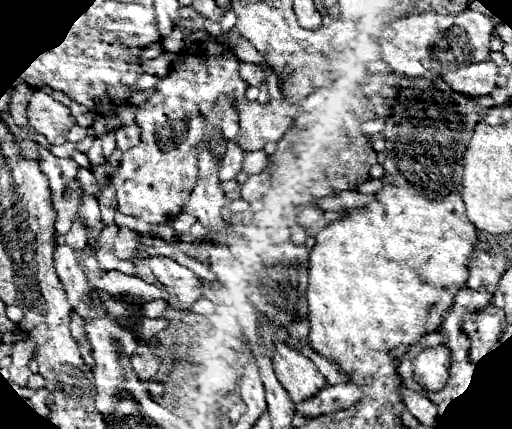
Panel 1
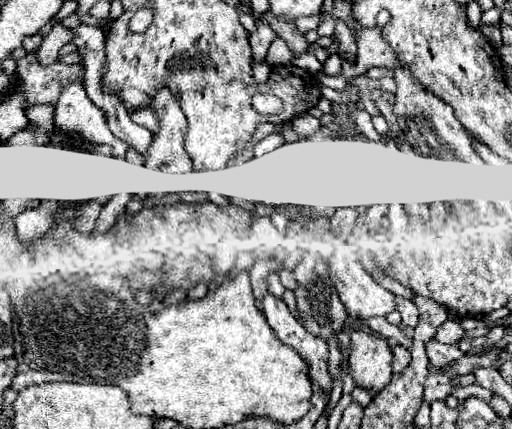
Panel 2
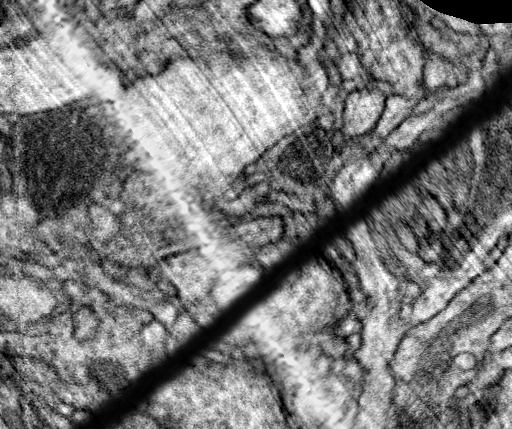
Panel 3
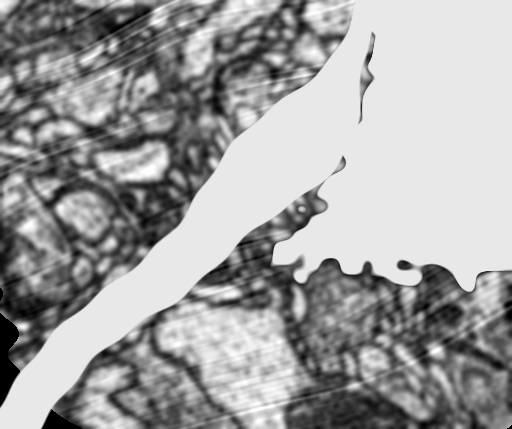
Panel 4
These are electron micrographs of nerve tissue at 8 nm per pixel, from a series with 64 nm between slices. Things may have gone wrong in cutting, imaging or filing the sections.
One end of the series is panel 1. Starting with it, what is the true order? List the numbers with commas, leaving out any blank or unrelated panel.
1, 3, 4, 2

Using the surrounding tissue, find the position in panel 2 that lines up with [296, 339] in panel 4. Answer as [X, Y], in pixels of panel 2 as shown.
[203, 294]

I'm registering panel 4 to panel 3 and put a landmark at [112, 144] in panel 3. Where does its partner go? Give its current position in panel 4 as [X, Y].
[313, 405]

